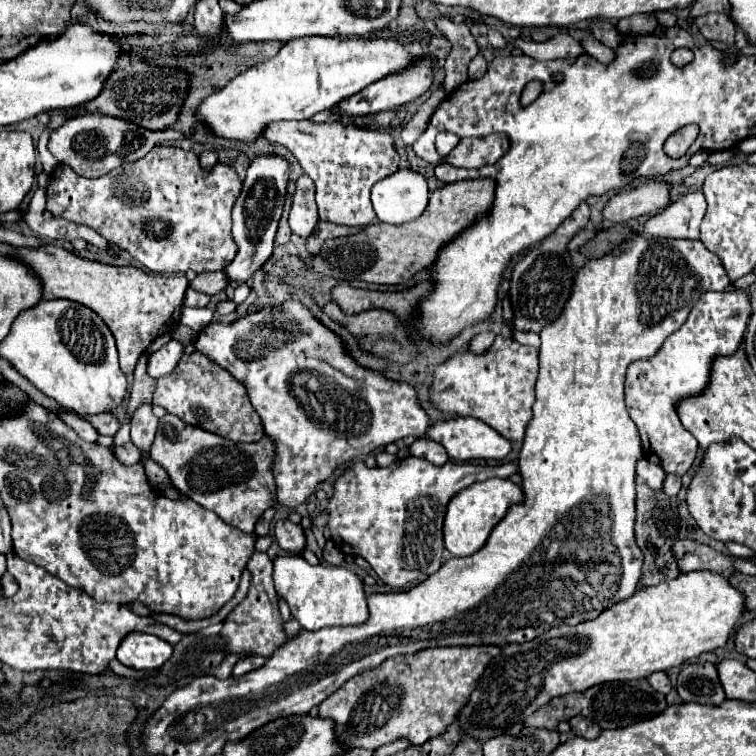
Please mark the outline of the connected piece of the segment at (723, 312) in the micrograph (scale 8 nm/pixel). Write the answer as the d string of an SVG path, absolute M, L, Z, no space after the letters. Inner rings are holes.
M725 289L719 293L705 291L701 295L701 299L697 301L697 305L693 307L693 311L689 313L689 319L681 325L681 329L677 329L673 335L669 335L665 339L663 347L657 351L655 357L651 357L647 361L635 361L629 365L627 381L625 381L627 411L641 433L645 457L659 463L665 469L665 473L683 477L691 469L691 465L697 457L697 439L681 425L679 415L677 415L677 403L687 397L701 395L701 391L705 391L705 387L709 383L713 361L721 355L733 355L739 349L745 327L747 327L747 319L751 317L751 313L753 313L751 293L745 289Z

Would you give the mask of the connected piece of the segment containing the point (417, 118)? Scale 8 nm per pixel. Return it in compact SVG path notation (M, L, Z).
M437 87L437 89L431 93L431 97L419 107L419 111L413 115L413 119L411 119L411 121L403 127L403 131L401 131L401 137L403 137L405 145L413 145L413 143L417 141L417 137L427 129L433 111L437 109L437 105L439 105L445 97L447 97L447 95L445 95L445 89L443 89L443 87Z

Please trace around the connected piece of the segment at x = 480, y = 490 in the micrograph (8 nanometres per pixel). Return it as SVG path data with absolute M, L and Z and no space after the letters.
M487 479L487 481L481 481L481 483L469 485L465 491L459 491L449 501L449 507L447 507L447 513L445 513L445 523L443 523L445 549L453 557L473 555L475 551L479 551L485 545L489 533L505 517L509 505L519 503L519 501L523 501L521 487L511 483L509 479Z

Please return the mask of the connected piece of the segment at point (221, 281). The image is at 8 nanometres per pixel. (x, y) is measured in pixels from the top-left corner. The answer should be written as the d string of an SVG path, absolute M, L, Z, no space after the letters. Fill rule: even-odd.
M217 271L217 273L199 273L191 283L189 287L195 289L195 291L201 291L205 295L217 295L219 291L225 291L227 289L227 277L225 273Z

